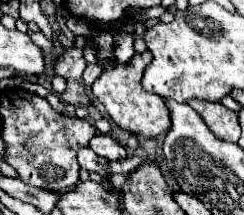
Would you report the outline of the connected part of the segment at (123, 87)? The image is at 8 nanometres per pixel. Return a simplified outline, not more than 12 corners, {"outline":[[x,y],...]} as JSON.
{"outline":[[150,52],[92,84],[112,122],[144,138],[168,132],[170,112],[140,86]]}

